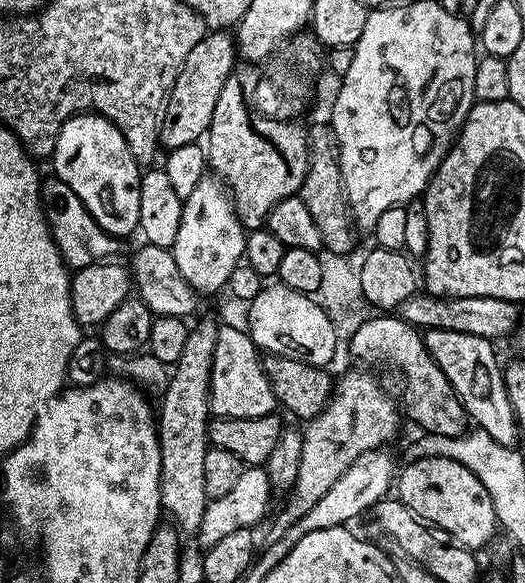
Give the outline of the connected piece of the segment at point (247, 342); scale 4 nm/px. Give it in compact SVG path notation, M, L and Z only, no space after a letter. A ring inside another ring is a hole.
M218 325L218 339L215 343L214 359L211 363L209 409L219 418L254 418L267 416L278 409L279 403L271 384L265 375L262 351L253 343L253 338L237 326Z

